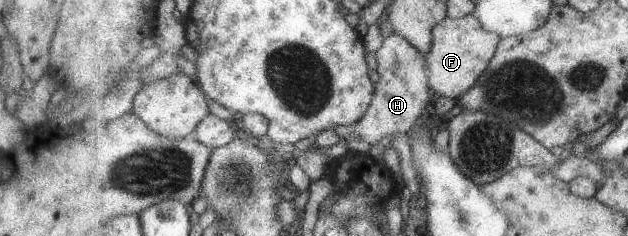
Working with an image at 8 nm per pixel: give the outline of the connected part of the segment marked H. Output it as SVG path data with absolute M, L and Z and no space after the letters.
M394 33L384 39L382 45L376 50L376 62L378 63L376 71L380 77L376 83L372 106L369 107L365 116L359 122L353 124L353 126L337 128L337 134L342 136L343 139L353 138L355 136L355 138L363 138L369 144L375 144L386 141L388 136L393 133L407 134L413 128L415 120L421 116L423 108L429 103L434 103L435 99L433 96L435 95L431 91L431 88L429 88L427 60L425 60L425 56L419 48L413 46L405 36Z

